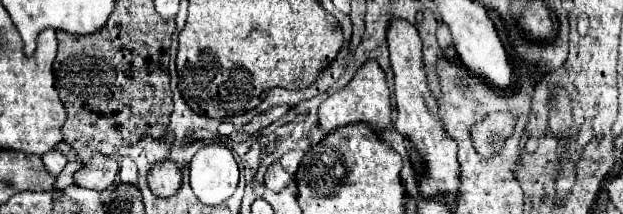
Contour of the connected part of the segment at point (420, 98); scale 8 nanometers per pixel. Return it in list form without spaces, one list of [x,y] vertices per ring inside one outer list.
[[[395,18],[393,22],[389,22],[387,44],[389,44],[389,62],[393,70],[393,82],[395,82],[395,104],[397,104],[395,128],[415,144],[415,148],[427,162],[425,176],[421,178],[421,194],[427,198],[439,196],[439,194],[457,196],[459,194],[457,144],[443,130],[443,124],[437,114],[435,96],[427,86],[423,58],[421,58],[421,38],[417,34],[417,28],[407,20]]]

